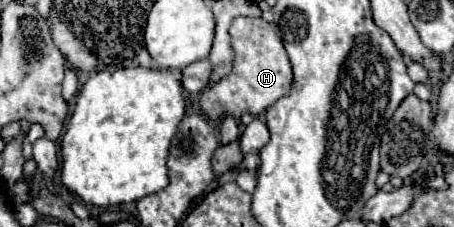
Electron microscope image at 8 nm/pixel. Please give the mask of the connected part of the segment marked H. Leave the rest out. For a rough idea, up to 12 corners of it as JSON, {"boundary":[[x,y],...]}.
{"boundary":[[235,18],[233,70],[201,96],[211,120],[257,116],[293,84],[273,24]]}

